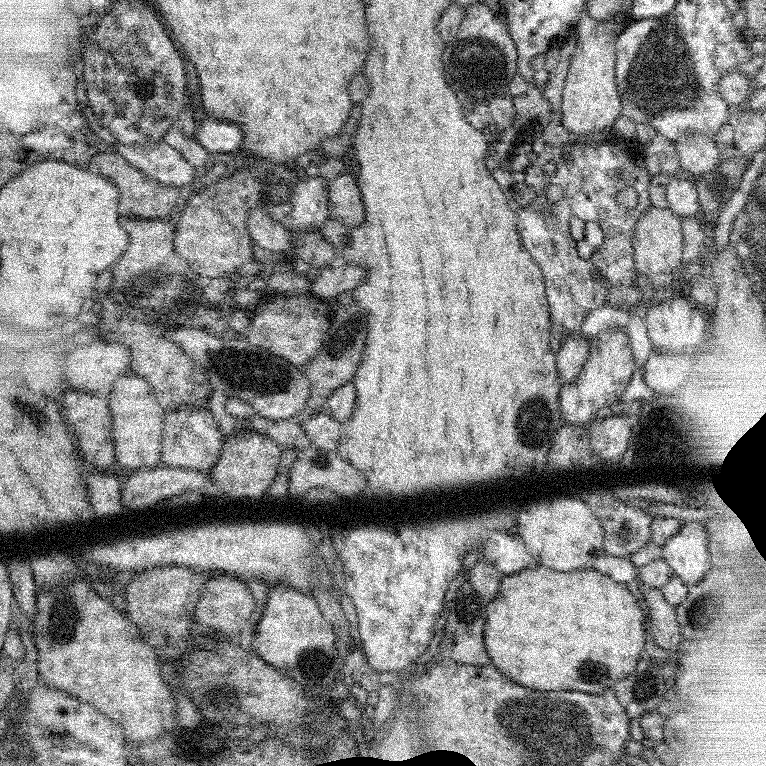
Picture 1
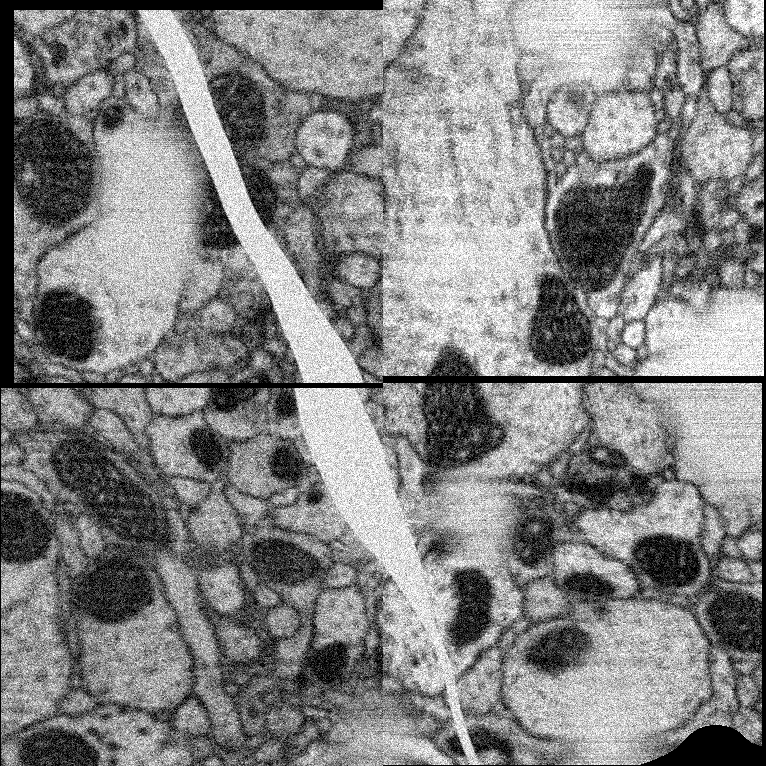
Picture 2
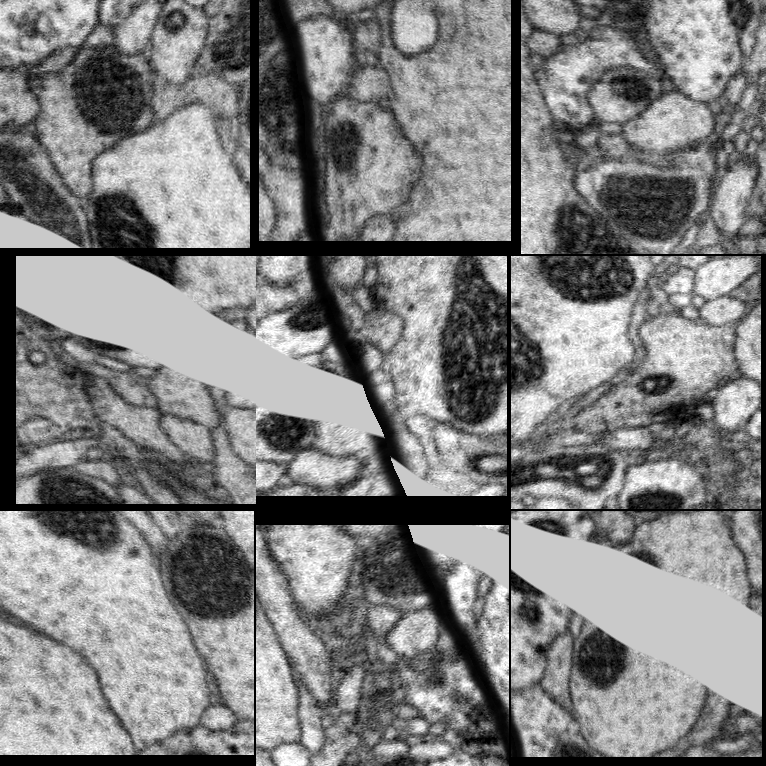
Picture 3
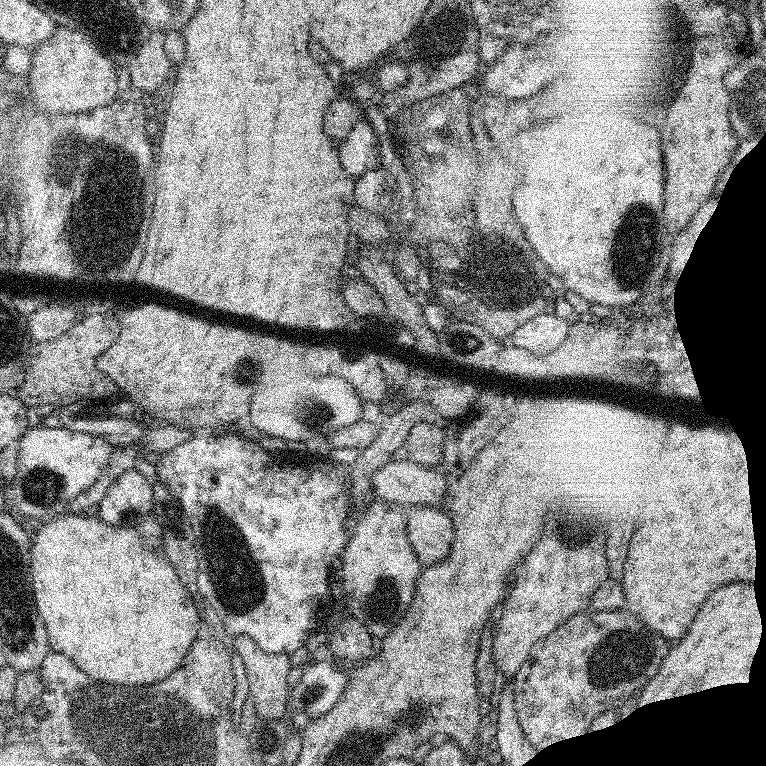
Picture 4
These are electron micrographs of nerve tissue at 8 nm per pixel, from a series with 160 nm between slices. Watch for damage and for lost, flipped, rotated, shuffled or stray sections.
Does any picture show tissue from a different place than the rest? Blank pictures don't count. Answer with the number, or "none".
none

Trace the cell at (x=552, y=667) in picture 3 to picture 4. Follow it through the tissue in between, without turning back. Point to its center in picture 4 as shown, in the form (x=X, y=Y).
(x=267, y=685)

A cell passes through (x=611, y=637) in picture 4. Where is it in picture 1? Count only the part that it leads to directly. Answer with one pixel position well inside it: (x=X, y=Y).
(x=74, y=747)

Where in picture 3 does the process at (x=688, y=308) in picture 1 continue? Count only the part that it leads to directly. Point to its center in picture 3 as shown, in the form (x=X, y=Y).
(x=716, y=279)

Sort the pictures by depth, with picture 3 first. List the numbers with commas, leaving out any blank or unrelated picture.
3, 2, 4, 1

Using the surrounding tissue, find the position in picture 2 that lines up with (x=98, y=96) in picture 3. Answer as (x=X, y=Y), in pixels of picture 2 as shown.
(x=40, y=177)

